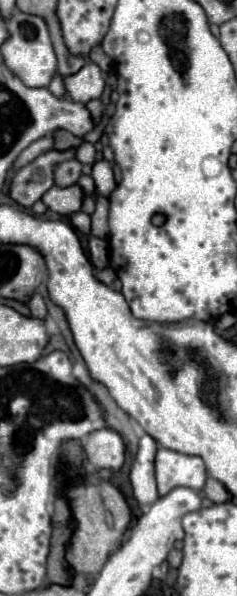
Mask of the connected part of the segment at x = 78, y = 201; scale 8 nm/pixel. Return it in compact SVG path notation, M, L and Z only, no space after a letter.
M55 184L51 190L47 190L43 194L41 200L53 212L57 212L61 216L71 216L71 214L81 210L83 198L85 198L85 192L83 192L83 188L79 184L73 184L73 186L57 186Z

